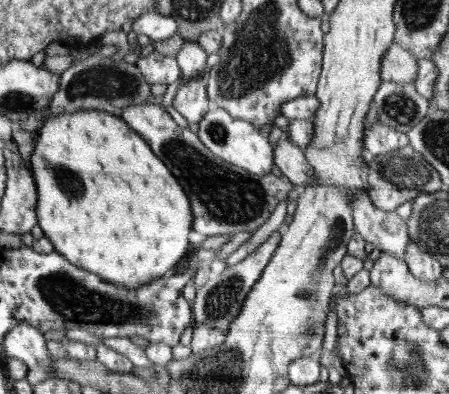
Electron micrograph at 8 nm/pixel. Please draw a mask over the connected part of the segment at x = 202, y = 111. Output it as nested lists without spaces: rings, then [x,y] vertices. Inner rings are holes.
[[[202,75],[182,81],[171,105],[186,118],[187,122],[194,124],[199,124],[202,117],[211,109],[207,88],[202,83],[201,78]]]

